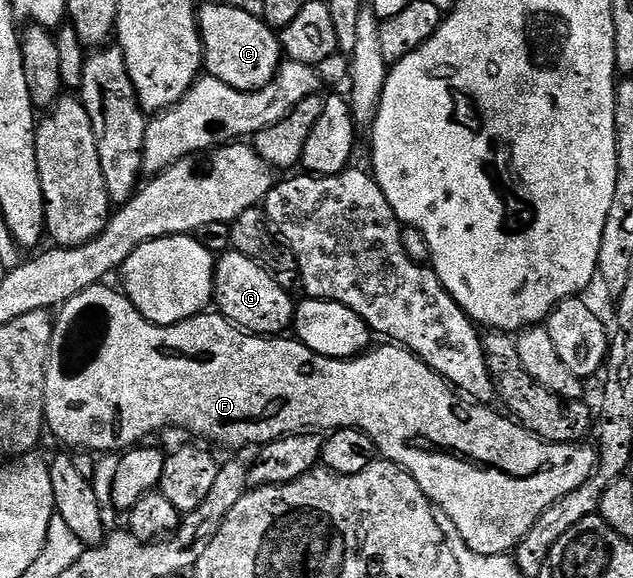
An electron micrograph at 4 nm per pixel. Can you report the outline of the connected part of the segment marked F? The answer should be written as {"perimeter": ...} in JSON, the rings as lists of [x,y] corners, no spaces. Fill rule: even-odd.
{"perimeter":[[[98,286],[83,290],[75,298],[60,305],[59,311],[55,316],[53,326],[53,337],[51,338],[51,350],[49,351],[49,361],[45,367],[45,422],[48,431],[53,431],[53,436],[57,440],[62,440],[69,450],[84,450],[90,454],[121,454],[131,448],[136,448],[148,436],[155,437],[161,434],[167,427],[181,427],[189,432],[190,437],[197,438],[202,436],[210,445],[226,444],[229,448],[241,448],[244,444],[257,444],[264,446],[271,441],[277,440],[281,436],[292,436],[294,432],[308,432],[310,430],[336,430],[338,428],[359,428],[367,433],[373,440],[374,449],[384,459],[390,460],[393,464],[398,464],[403,470],[407,470],[419,482],[419,490],[433,505],[440,515],[451,518],[455,522],[455,530],[467,542],[475,554],[487,554],[488,556],[504,556],[512,553],[517,544],[525,537],[527,530],[535,526],[535,522],[544,514],[547,509],[559,498],[571,494],[593,473],[597,467],[596,447],[588,443],[580,444],[546,444],[533,432],[529,432],[516,420],[508,415],[493,416],[493,412],[481,402],[466,402],[450,384],[435,370],[431,370],[413,352],[400,346],[385,346],[389,348],[370,347],[361,353],[347,360],[332,360],[326,356],[316,356],[306,344],[302,344],[296,338],[270,338],[267,336],[252,335],[232,324],[220,314],[202,314],[192,316],[189,320],[184,320],[171,326],[159,326],[149,320],[144,320],[139,314],[139,310],[124,291],[113,288]]]}

